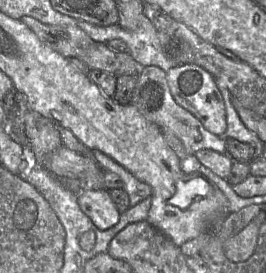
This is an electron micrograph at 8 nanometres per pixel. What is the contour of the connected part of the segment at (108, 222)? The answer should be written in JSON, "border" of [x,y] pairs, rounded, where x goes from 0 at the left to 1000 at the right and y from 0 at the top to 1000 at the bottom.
{"border":[[[406,696],[305,700],[289,740],[308,777],[342,802],[380,846],[432,828],[451,802],[451,777],[421,736]]]}

